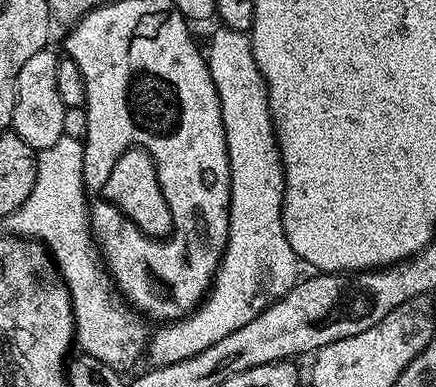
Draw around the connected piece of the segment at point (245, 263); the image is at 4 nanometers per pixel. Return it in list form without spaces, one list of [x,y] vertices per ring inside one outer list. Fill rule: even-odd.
[[[220,26],[217,27],[217,32],[213,34],[212,41],[209,42],[208,48],[206,44],[206,59],[208,61],[208,69],[210,70],[210,78],[214,82],[214,86],[218,90],[218,102],[222,106],[222,126],[226,130],[226,150],[230,158],[230,206],[228,207],[228,240],[224,248],[223,258],[220,259],[220,264],[216,268],[215,278],[209,285],[207,296],[201,301],[200,307],[195,311],[188,313],[180,320],[169,321],[161,325],[160,330],[156,331],[151,338],[148,346],[148,361],[153,367],[162,365],[173,365],[174,362],[184,361],[186,358],[196,357],[203,350],[209,349],[210,346],[216,344],[221,339],[226,338],[228,334],[232,334],[234,330],[244,326],[255,318],[257,312],[261,311],[262,304],[259,304],[256,299],[265,291],[270,298],[285,296],[285,294],[296,285],[298,273],[298,261],[294,250],[290,246],[290,242],[286,242],[286,234],[282,226],[282,210],[284,209],[284,167],[280,161],[280,147],[276,145],[276,127],[272,125],[272,115],[270,114],[270,106],[268,105],[268,87],[262,78],[262,74],[258,70],[258,66],[252,57],[252,42],[245,33],[238,30],[230,30],[229,28]]]

